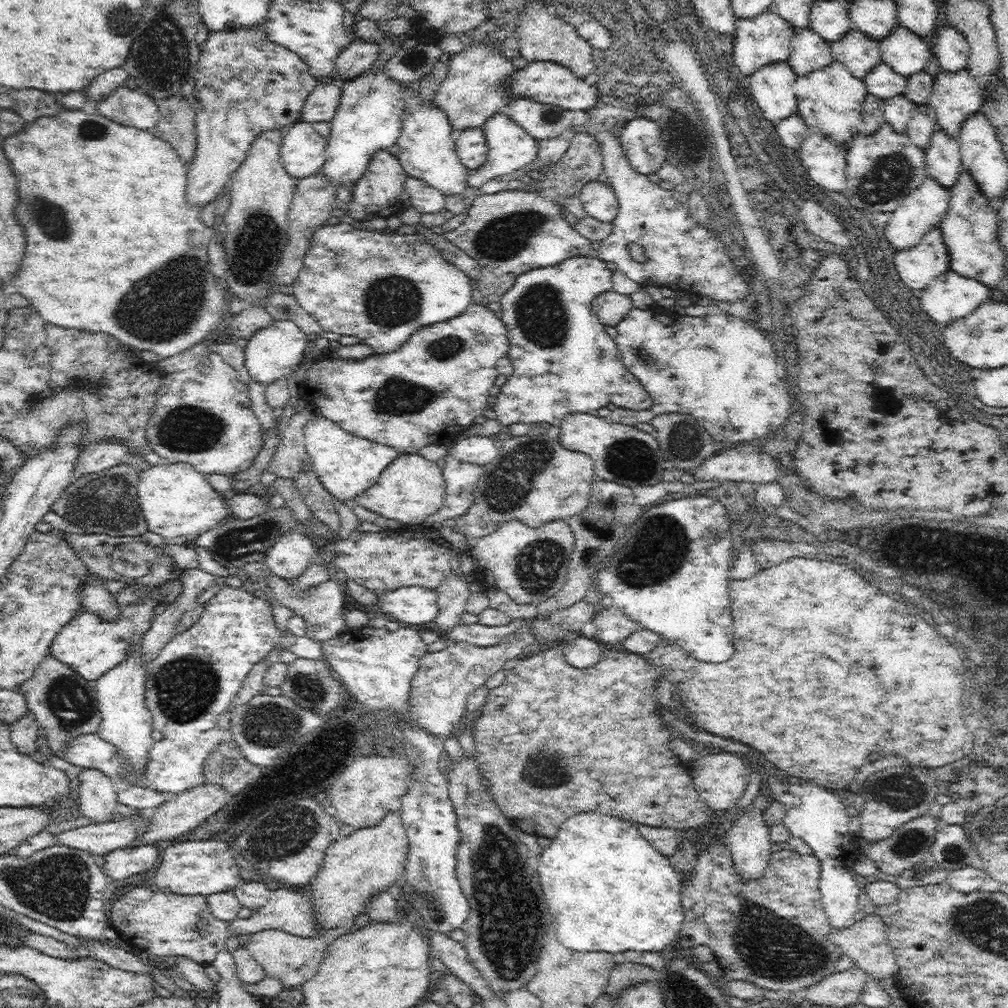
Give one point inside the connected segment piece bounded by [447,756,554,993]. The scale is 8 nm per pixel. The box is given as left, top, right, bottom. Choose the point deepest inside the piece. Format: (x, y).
(508, 920)

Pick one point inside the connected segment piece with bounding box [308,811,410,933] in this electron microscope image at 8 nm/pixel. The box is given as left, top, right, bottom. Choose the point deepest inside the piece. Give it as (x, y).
(355, 867)

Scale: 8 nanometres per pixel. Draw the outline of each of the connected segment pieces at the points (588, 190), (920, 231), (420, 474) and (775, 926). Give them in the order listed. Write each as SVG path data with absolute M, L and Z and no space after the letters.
M604 180L584 184L578 197L588 215L602 222L612 223L618 214L618 199L611 186Z
M929 177L919 188L900 201L886 224L886 238L892 244L892 248L908 250L908 248L916 246L932 228L939 228L939 224L948 210L949 199L950 190Z
M402 453L380 473L376 484L354 498L353 505L363 506L387 519L392 519L396 525L422 524L431 514L442 508L444 492L446 481L443 467L417 453Z
M722 838L709 844L707 850L697 853L692 874L682 879L681 905L685 917L676 941L678 947L692 949L696 945L708 945L724 974L734 980L748 980L762 990L805 991L835 972L834 967L843 952L831 940L835 930L821 903L820 861L813 854L781 849L771 854L760 878L747 880L735 871L731 852Z

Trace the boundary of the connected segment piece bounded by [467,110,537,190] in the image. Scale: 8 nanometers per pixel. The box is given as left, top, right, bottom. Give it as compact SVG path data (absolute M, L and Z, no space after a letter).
M506 110L488 118L482 127L488 152L483 166L469 170L467 184L470 187L486 190L491 188L491 181L496 177L512 174L524 166L532 167L535 165L537 140L526 134L524 129L520 128L520 125L506 114Z

